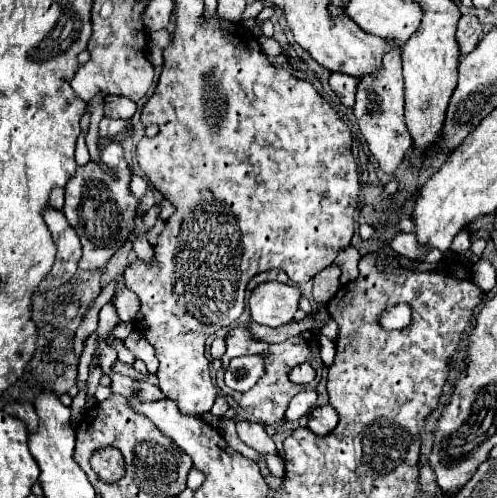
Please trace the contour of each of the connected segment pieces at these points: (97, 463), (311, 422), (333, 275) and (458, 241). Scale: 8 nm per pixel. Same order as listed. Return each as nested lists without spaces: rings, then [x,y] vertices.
[[[114,447],[96,451],[92,455],[92,469],[104,481],[118,481],[124,475],[124,459],[122,453]]]
[[[330,405],[316,407],[308,415],[308,429],[320,437],[332,433],[336,425],[338,425],[338,413]]]
[[[328,265],[314,277],[312,295],[318,301],[328,301],[338,291],[338,287],[340,287],[340,269],[336,265]]]
[[[464,229],[460,231],[456,237],[454,237],[454,243],[452,243],[452,251],[454,253],[464,253],[470,249],[470,231]]]

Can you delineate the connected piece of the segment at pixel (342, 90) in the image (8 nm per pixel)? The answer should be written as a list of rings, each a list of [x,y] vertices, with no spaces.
[[[332,73],[332,75],[330,75],[330,89],[338,95],[338,99],[340,99],[346,107],[352,107],[352,105],[354,105],[356,85],[358,85],[358,81],[356,81],[354,77],[344,75],[344,73]]]

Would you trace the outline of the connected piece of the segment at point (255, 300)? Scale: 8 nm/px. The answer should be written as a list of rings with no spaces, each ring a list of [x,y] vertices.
[[[278,281],[260,283],[254,287],[248,307],[252,321],[266,327],[280,327],[292,321],[298,309],[300,289],[292,285],[284,285]]]

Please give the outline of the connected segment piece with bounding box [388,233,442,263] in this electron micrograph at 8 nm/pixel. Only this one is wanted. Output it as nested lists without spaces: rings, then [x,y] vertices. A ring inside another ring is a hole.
[[[398,233],[388,241],[388,247],[394,249],[400,257],[414,259],[414,261],[423,261],[428,263],[439,262],[442,259],[442,252],[438,249],[426,251],[416,243],[412,233]]]

